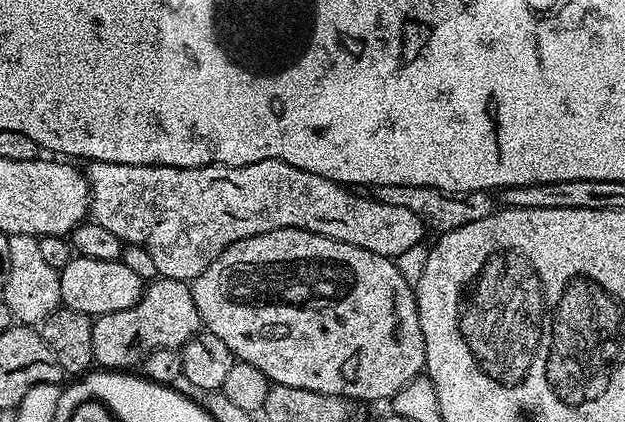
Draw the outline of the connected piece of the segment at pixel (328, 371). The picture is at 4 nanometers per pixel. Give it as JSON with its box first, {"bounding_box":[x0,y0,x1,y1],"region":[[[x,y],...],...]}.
{"bounding_box":[190,228,427,404],"region":[[[281,228],[249,236],[225,248],[225,252],[221,252],[221,256],[217,256],[217,260],[213,260],[213,264],[209,264],[205,272],[201,272],[201,276],[193,279],[190,287],[193,292],[193,304],[197,304],[202,329],[227,344],[238,361],[253,364],[253,368],[261,368],[261,372],[265,372],[267,379],[276,386],[305,388],[309,392],[332,394],[338,398],[350,398],[368,404],[367,402],[379,402],[382,398],[394,398],[397,392],[401,392],[401,388],[420,377],[427,365],[425,340],[421,332],[419,309],[415,303],[412,283],[405,280],[405,276],[397,269],[392,259],[369,252],[365,248],[357,248],[353,244],[345,244],[297,228]]]}

